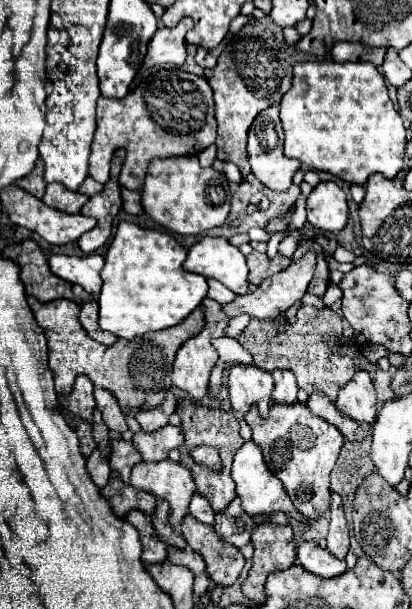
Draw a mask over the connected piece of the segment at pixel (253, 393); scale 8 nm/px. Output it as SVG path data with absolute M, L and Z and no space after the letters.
M235 364L229 370L229 400L235 412L247 414L247 410L255 404L261 416L267 416L271 392L273 376L261 368L255 368L255 364Z

